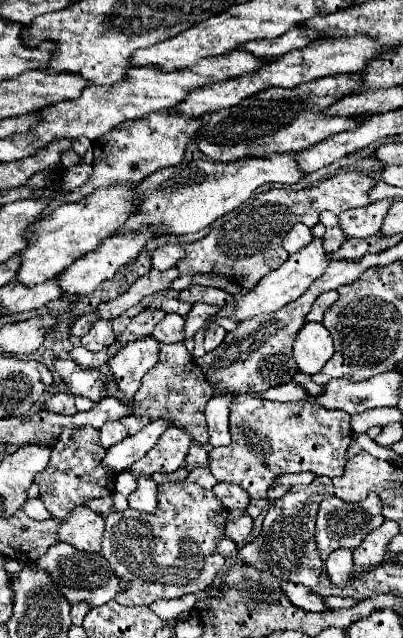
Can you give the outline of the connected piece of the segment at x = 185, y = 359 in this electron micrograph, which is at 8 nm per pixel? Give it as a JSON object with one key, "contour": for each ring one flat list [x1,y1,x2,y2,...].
{"contour":[[160,343,158,363,142,377,140,389,132,397,134,415,150,415,150,419,170,419,176,427,184,427,188,435,200,445,208,443,208,427,204,419,206,403,212,399,214,389,204,379,200,367,184,347,184,343]]}

